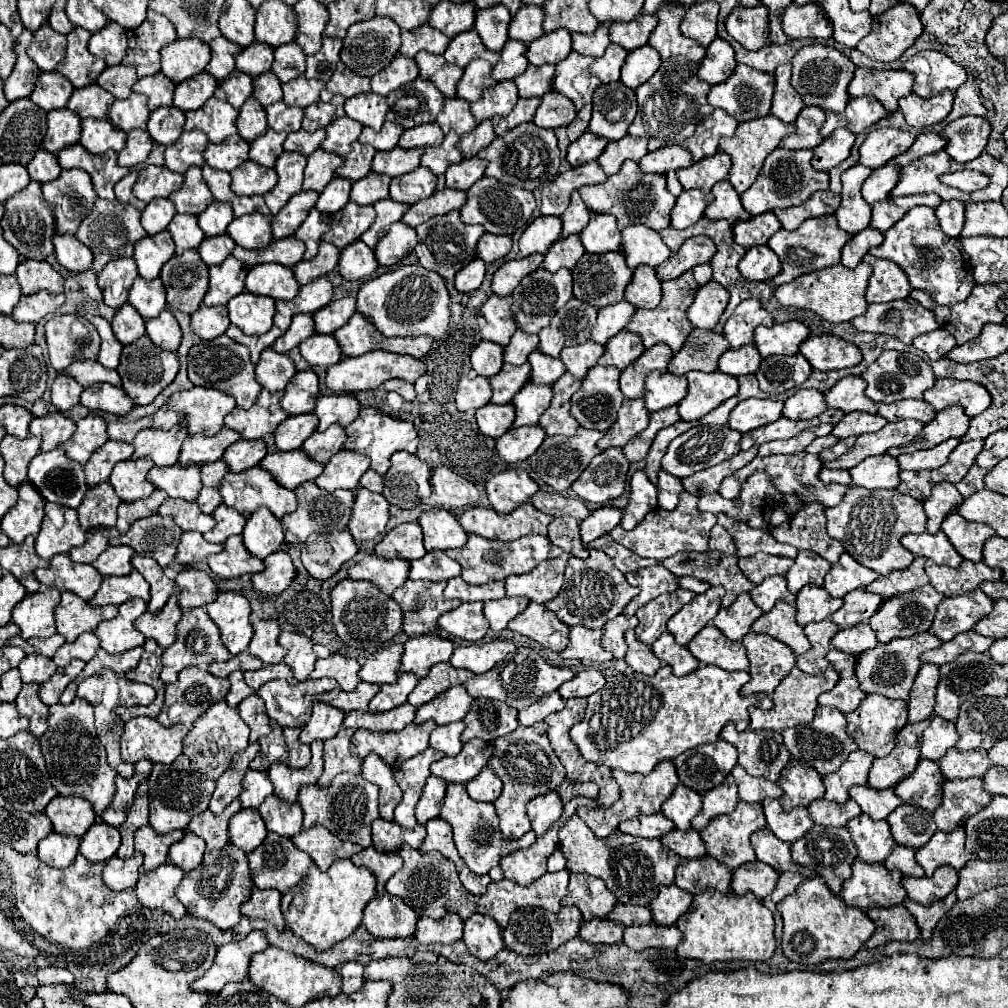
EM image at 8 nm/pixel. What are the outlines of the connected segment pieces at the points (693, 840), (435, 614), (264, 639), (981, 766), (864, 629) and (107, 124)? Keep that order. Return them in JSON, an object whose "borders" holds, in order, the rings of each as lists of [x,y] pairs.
{"borders":[[[[670,830],[666,836],[660,838],[662,844],[676,852],[678,856],[682,858],[700,858],[706,854],[704,850],[704,842],[702,842],[702,836],[700,832],[696,830],[688,830],[688,832],[682,832],[682,830]]],[[[406,580],[394,590],[392,598],[400,604],[404,614],[402,630],[410,636],[430,634],[438,628],[438,618],[460,606],[460,600],[446,600],[442,596],[446,582],[416,582]]],[[[260,620],[254,624],[254,638],[248,646],[248,652],[260,658],[264,664],[278,664],[286,650],[278,644],[280,626],[274,620]]],[[[950,748],[950,752],[946,752],[946,756],[938,764],[940,764],[942,774],[948,780],[972,778],[972,776],[982,778],[986,774],[986,770],[992,766],[986,750],[960,752],[956,748]]],[[[862,622],[862,624],[856,624],[852,628],[844,628],[844,630],[838,630],[838,634],[832,638],[832,646],[836,650],[842,650],[846,654],[862,654],[864,650],[870,650],[878,644],[876,636],[874,636],[874,630]]],[[[94,118],[82,120],[80,144],[92,154],[102,154],[106,150],[120,152],[126,144],[126,138],[128,134],[118,126],[114,126],[110,120],[94,120]]]]}

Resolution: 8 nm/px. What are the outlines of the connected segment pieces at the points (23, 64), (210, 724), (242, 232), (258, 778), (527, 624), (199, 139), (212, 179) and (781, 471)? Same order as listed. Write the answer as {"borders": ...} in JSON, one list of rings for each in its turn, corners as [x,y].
{"borders":[[[[24,30],[16,42],[16,48],[14,48],[18,58],[16,58],[12,74],[4,80],[4,94],[10,102],[30,96],[30,92],[34,90],[36,78],[38,78],[38,66],[26,54],[30,40],[32,40],[32,32]]],[[[220,700],[212,704],[190,728],[190,732],[184,738],[184,754],[190,758],[194,768],[202,772],[202,776],[210,780],[218,780],[218,776],[230,766],[230,760],[236,752],[242,752],[242,748],[248,746],[248,728],[242,722],[236,708],[228,706],[226,700]]],[[[246,214],[232,220],[232,224],[228,226],[228,234],[242,248],[266,248],[266,244],[270,244],[272,240],[270,222],[270,216]]],[[[250,770],[242,778],[242,792],[240,800],[244,808],[258,808],[266,796],[272,794],[272,782],[268,780],[266,772]]],[[[530,602],[522,614],[510,620],[508,628],[540,642],[544,648],[550,648],[554,652],[562,652],[568,646],[570,628],[562,624],[544,604]]],[[[192,130],[192,132],[182,132],[182,136],[166,146],[164,152],[164,160],[166,160],[166,168],[170,168],[172,172],[180,172],[184,174],[186,168],[198,164],[206,164],[204,160],[204,148],[208,144],[208,136],[202,130]]],[[[208,164],[202,168],[202,172],[204,172],[204,180],[206,180],[206,184],[216,200],[232,202],[236,198],[236,194],[230,190],[230,174],[228,172],[210,168]]],[[[798,452],[798,454],[786,454],[786,456],[766,456],[766,458],[760,458],[756,456],[752,462],[748,462],[744,468],[740,468],[738,472],[734,472],[732,476],[728,476],[726,480],[722,480],[722,486],[718,490],[718,494],[722,494],[724,498],[728,500],[736,500],[740,496],[740,488],[742,484],[746,482],[748,476],[752,476],[754,472],[766,472],[774,484],[774,488],[778,488],[778,492],[782,494],[796,494],[802,502],[806,504],[812,504],[812,502],[818,502],[826,508],[832,508],[832,506],[838,506],[842,502],[842,496],[846,492],[848,486],[842,486],[842,484],[824,484],[820,482],[818,477],[820,472],[820,462],[818,462],[818,456],[814,454],[808,454],[808,452]]]]}

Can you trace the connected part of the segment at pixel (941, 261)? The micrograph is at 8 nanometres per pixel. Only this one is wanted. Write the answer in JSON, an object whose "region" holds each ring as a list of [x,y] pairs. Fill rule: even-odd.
{"region":[[[916,206],[904,214],[890,230],[884,232],[884,242],[870,250],[876,258],[896,262],[908,276],[916,290],[926,292],[938,306],[952,306],[966,300],[976,286],[970,272],[970,260],[958,238],[950,238],[940,230],[934,210],[928,206]]]}

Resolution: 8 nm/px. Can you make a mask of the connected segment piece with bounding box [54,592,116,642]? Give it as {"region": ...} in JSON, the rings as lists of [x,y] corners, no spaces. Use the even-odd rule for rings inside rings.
{"region":[[[62,592],[60,604],[54,610],[58,634],[62,634],[66,638],[66,642],[74,642],[82,632],[92,632],[92,630],[96,630],[96,626],[100,622],[110,620],[114,616],[116,616],[116,606],[90,606],[86,600],[82,600],[74,592]]]}

